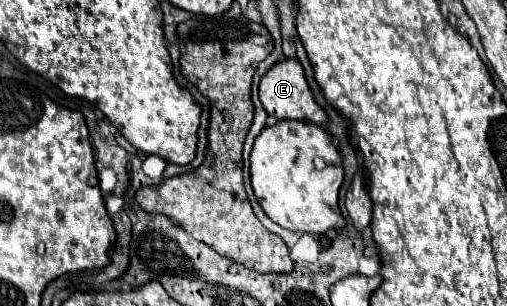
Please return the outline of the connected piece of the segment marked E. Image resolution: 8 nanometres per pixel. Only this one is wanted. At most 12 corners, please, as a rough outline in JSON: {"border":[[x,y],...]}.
{"border":[[296,58],[260,80],[260,102],[276,120],[328,122]]}

